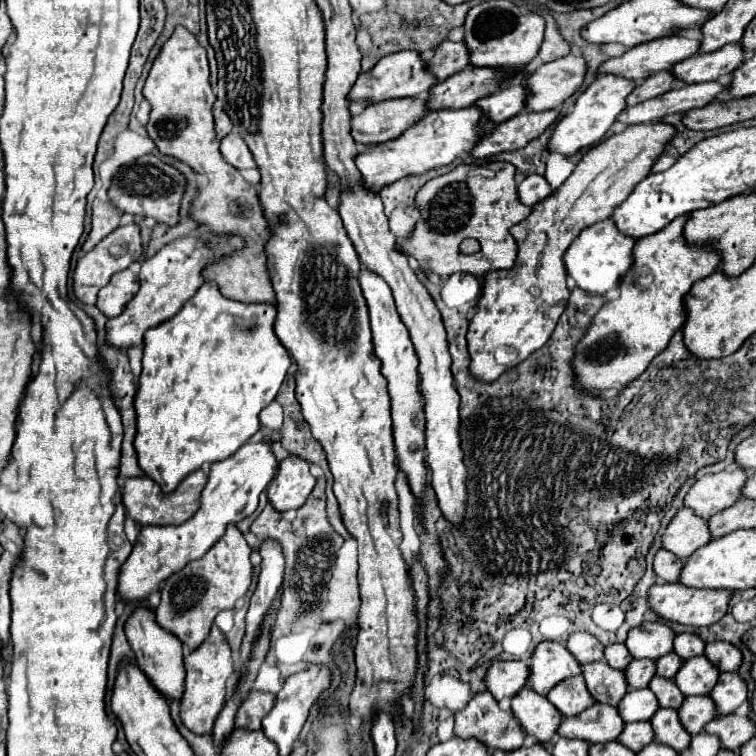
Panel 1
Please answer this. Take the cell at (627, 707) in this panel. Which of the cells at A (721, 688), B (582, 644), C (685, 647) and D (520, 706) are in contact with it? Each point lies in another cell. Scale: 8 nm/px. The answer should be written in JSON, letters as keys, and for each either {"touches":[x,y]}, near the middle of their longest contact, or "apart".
{"A":"apart","B":"apart","C":"apart","D":"apart"}

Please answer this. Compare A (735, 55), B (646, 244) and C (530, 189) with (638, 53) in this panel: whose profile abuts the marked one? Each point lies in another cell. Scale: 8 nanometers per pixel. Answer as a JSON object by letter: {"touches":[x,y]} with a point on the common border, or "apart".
{"A":{"touches":[684,59]},"B":"apart","C":"apart"}

